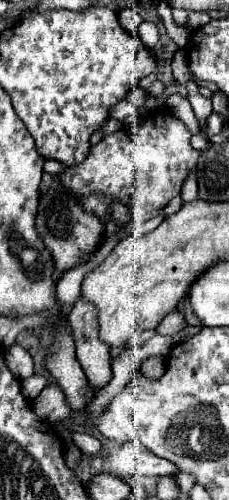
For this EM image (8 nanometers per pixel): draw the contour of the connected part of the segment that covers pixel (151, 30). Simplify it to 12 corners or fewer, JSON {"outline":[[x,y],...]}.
{"outline":[[143,22],[139,38],[145,48],[153,50],[159,42],[159,28]]}

